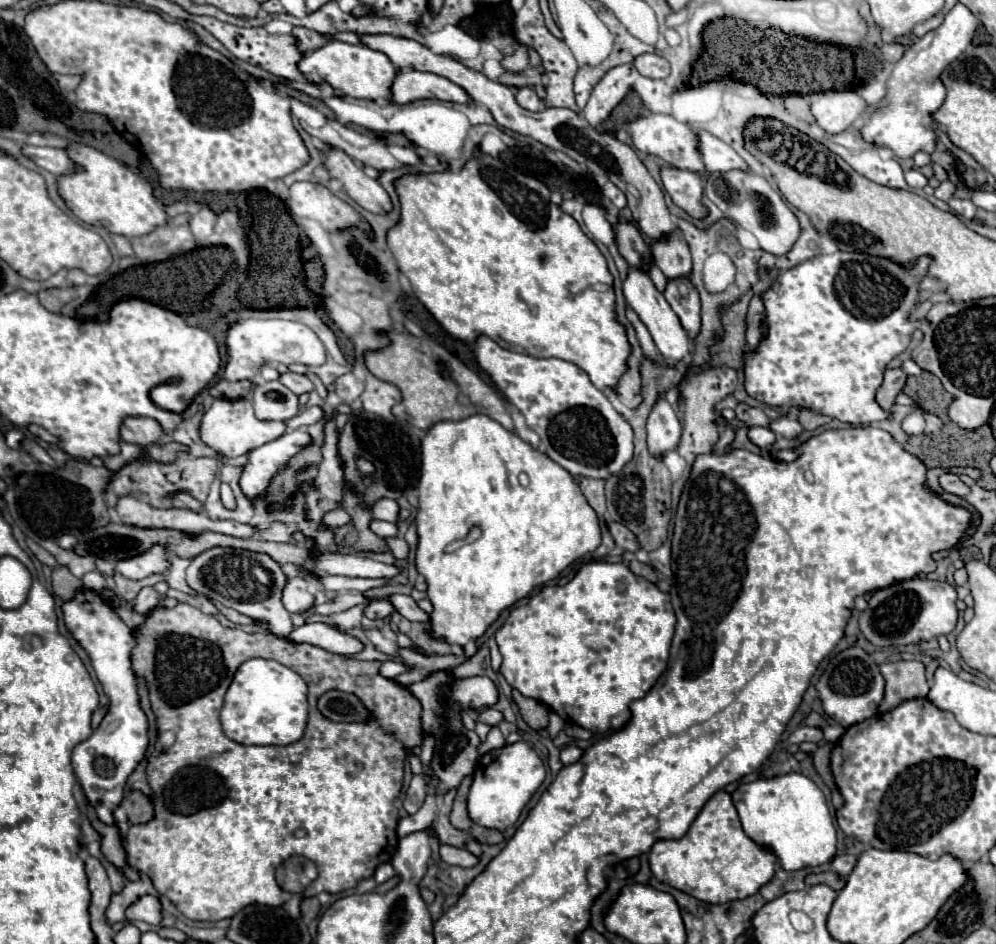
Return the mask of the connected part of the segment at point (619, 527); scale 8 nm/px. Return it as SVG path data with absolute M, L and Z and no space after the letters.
M611 522L611 524L609 524L609 532L611 532L611 536L613 536L613 540L615 540L615 544L617 544L619 548L629 550L629 552L639 550L639 542L637 542L635 534L633 534L631 530L627 530L623 524Z

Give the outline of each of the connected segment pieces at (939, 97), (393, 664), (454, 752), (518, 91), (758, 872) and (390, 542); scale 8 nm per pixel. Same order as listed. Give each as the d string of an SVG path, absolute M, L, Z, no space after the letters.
M955 4L939 28L927 32L921 40L907 48L885 84L885 96L867 106L865 120L859 128L861 138L875 148L889 148L897 158L913 158L919 150L933 152L939 142L933 114L945 100L945 86L939 76L967 50L967 46L971 46L977 26L979 20L963 4Z
M385 660L383 664L381 664L381 676L385 676L385 678L389 678L389 680L393 680L395 676L399 676L401 672L405 672L407 668L399 662L399 660Z
M437 670L429 674L425 680L415 682L409 686L409 692L421 702L423 714L421 714L421 724L423 732L431 734L435 738L435 754L431 758L431 770L439 780L439 790L449 792L461 784L461 780L469 774L473 774L473 768L477 764L477 746L479 736L473 730L467 730L461 722L461 716L453 704L449 704L449 688L453 686L455 676L449 670Z
M513 88L513 94L515 94L515 100L521 108L525 110L531 110L531 112L537 112L543 108L543 102L537 98L535 90L533 88Z
M723 790L707 800L707 804L701 808L689 832L683 838L655 842L649 852L649 866L659 882L669 884L671 888L677 888L707 904L725 904L729 900L743 900L745 896L755 894L763 884L767 884L773 878L775 862L777 858L769 850L759 848L753 840L749 840L749 836L745 836L741 822L737 820L737 810L733 808L731 796Z
M385 538L385 542L387 542L387 548L391 550L391 554L395 556L395 558L407 558L407 552L409 552L409 546L407 546L407 542L403 540L403 538Z

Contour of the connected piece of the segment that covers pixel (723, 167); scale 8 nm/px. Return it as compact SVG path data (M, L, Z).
M699 132L699 150L709 172L729 172L729 170L749 172L751 170L733 148L729 148L725 142L711 136L709 132Z

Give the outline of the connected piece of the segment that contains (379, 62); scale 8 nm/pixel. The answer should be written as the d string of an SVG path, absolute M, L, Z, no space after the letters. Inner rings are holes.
M333 40L315 52L307 52L299 62L299 70L309 78L313 76L331 84L335 90L341 90L351 98L365 98L365 100L377 98L391 100L393 96L391 84L399 72L385 54L371 50L367 46L351 46L339 40Z

